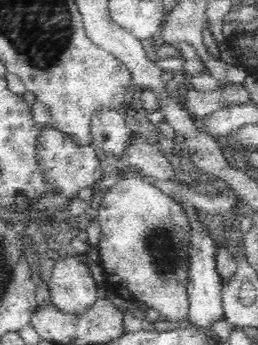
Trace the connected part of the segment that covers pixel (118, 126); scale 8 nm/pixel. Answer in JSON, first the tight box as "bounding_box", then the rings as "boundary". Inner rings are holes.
{"bounding_box":[91,108,132,158],"boundary":[[[117,108],[93,112],[91,129],[93,132],[92,140],[101,143],[105,152],[113,152],[117,158],[120,158],[126,136],[132,131],[125,124],[125,115]]]}

